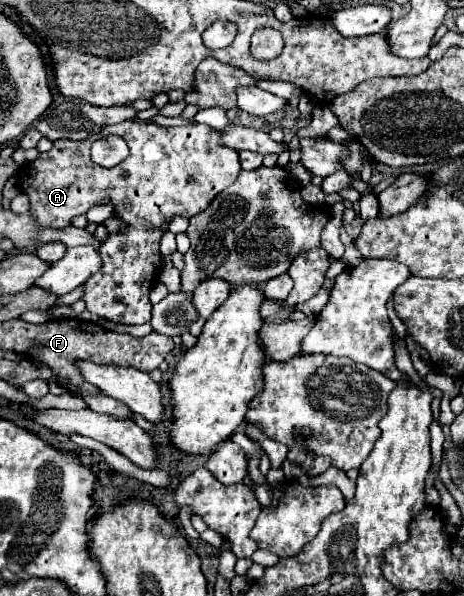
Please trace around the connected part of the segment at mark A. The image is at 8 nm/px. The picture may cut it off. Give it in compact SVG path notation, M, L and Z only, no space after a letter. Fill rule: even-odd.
M131 119L131 121L105 127L101 133L85 141L59 139L53 143L51 151L41 153L35 161L19 169L17 179L21 183L21 191L29 197L29 203L31 203L29 213L37 227L55 227L55 229L67 227L71 225L73 217L87 213L91 205L103 203L103 201L113 203L117 217L121 217L129 225L127 231L109 235L99 249L103 257L103 267L101 271L97 271L97 275L93 275L93 279L89 279L89 283L83 283L85 287L83 301L87 303L87 311L95 313L101 319L115 321L115 323L129 323L129 325L141 325L151 319L149 291L161 271L159 241L161 241L163 231L167 231L167 221L173 215L193 217L197 211L203 211L217 193L227 189L237 179L241 171L237 149L225 147L219 141L221 141L221 131L209 125L195 123L195 125L181 125L181 127L161 127L153 121ZM109 133L123 137L131 153L119 165L105 169L91 161L89 147L91 147L91 141L95 141L97 137L105 137Z

